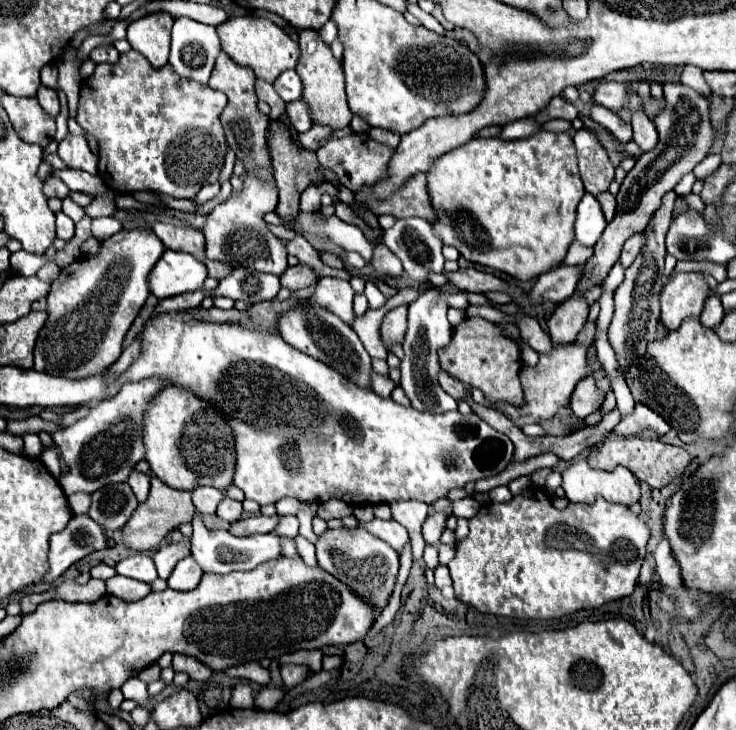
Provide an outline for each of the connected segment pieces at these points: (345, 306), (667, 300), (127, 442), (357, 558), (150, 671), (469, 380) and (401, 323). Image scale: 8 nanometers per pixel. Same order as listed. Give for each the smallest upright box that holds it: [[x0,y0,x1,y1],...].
[[309,277,355,325],[661,273,709,331],[51,377,165,495],[315,527,399,615],[137,663,161,683],[439,317,523,405],[381,305,407,353]]

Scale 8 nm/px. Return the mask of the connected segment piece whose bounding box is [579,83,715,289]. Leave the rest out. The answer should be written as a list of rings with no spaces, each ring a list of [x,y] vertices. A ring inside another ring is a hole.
[[[663,83],[663,93],[665,93],[665,107],[653,119],[659,133],[659,143],[651,151],[643,153],[637,159],[635,167],[623,179],[621,189],[617,193],[615,219],[605,227],[601,239],[595,243],[595,253],[585,263],[585,275],[583,281],[579,283],[579,289],[589,289],[605,279],[609,269],[619,261],[623,243],[631,235],[647,227],[649,219],[661,205],[661,197],[667,191],[671,191],[685,173],[693,171],[693,167],[709,155],[709,149],[715,141],[715,131],[711,127],[711,117],[709,117],[709,107],[711,107],[709,97],[699,95],[697,91],[681,83]]]

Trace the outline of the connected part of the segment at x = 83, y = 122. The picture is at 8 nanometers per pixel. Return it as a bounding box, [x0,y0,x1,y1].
[75,49,227,199]

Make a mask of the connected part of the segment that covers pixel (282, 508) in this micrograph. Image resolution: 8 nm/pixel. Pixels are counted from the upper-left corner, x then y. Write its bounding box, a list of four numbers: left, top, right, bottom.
[275,497,301,517]

